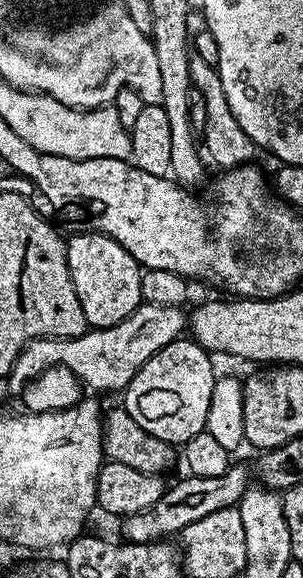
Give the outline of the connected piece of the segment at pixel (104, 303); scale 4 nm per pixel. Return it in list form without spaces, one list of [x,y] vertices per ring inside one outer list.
[[[78,232],[74,239],[71,237],[67,241],[66,255],[80,308],[84,308],[87,327],[106,330],[132,316],[132,312],[143,305],[140,292],[143,267],[116,240],[97,232]]]

